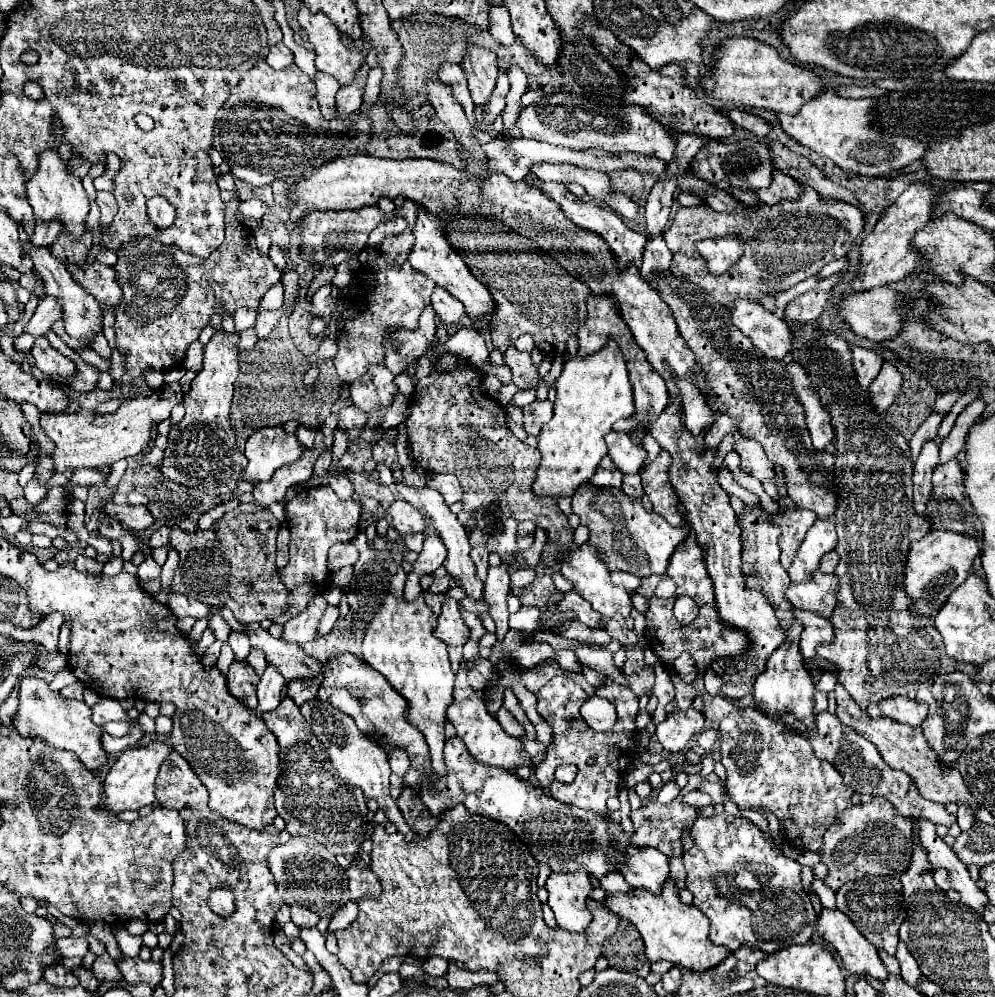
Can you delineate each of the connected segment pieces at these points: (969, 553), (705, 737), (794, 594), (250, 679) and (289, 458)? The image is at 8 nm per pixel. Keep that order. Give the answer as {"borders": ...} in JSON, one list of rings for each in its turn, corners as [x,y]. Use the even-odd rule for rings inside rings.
{"borders":[[[[932,530],[922,540],[910,544],[904,572],[904,592],[912,600],[910,612],[914,616],[936,616],[938,608],[946,604],[948,596],[968,578],[974,558],[978,556],[978,542],[958,532]]],[[[706,729],[704,733],[700,734],[697,738],[699,745],[702,745],[706,751],[711,750],[718,741],[717,732],[714,729]]],[[[814,572],[812,580],[790,584],[786,590],[786,598],[792,602],[794,608],[802,608],[822,618],[830,618],[836,604],[838,604],[838,586],[840,580],[836,574],[822,574]]],[[[232,662],[228,676],[226,676],[226,686],[234,698],[238,698],[240,702],[244,702],[246,706],[250,706],[254,710],[258,706],[258,700],[256,700],[258,680],[260,678],[256,676],[254,668],[250,668],[250,664]]],[[[270,426],[256,430],[246,442],[248,466],[244,470],[244,480],[250,484],[266,482],[272,478],[274,470],[284,464],[292,464],[302,454],[300,442],[286,434],[282,426]]]]}

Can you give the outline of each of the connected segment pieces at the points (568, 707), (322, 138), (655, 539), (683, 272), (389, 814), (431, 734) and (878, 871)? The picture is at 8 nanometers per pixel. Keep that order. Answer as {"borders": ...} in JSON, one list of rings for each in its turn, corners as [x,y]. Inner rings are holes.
{"borders":[[[[554,676],[538,694],[538,712],[540,716],[552,726],[554,730],[554,744],[552,748],[548,748],[546,758],[534,768],[534,776],[536,780],[542,784],[542,788],[546,792],[550,792],[552,798],[564,802],[564,804],[572,804],[578,808],[586,808],[598,814],[606,814],[606,800],[610,796],[618,796],[618,782],[626,771],[626,768],[636,758],[636,742],[634,742],[634,734],[636,734],[636,726],[634,726],[634,718],[638,712],[638,696],[626,688],[626,686],[618,686],[618,684],[604,684],[595,691],[595,695],[610,700],[616,706],[618,712],[618,720],[616,726],[610,732],[594,732],[580,716],[580,706],[589,698],[589,695],[580,688],[578,682],[574,682],[574,678],[570,676]],[[588,758],[594,758],[596,762],[594,766],[588,766]],[[562,764],[576,764],[578,772],[572,784],[560,784],[554,778],[554,770]]],[[[260,62],[258,66],[254,66],[254,68],[250,68],[248,72],[244,72],[242,80],[230,90],[230,98],[228,98],[228,100],[222,104],[222,108],[218,110],[218,124],[214,124],[214,144],[212,144],[212,146],[214,146],[214,150],[218,150],[218,152],[222,154],[224,162],[230,166],[230,174],[232,174],[234,178],[238,178],[238,180],[242,180],[242,182],[248,182],[248,184],[252,184],[254,188],[262,188],[262,186],[272,184],[274,180],[288,180],[288,178],[308,176],[310,172],[318,170],[322,164],[326,164],[326,162],[338,158],[338,156],[354,154],[360,146],[364,146],[364,144],[370,142],[370,136],[366,134],[368,128],[370,128],[370,118],[364,116],[362,112],[354,112],[354,114],[348,116],[348,118],[342,118],[342,116],[336,112],[336,118],[334,118],[334,120],[324,120],[322,114],[320,114],[320,108],[318,108],[318,100],[316,100],[316,96],[314,96],[312,80],[310,80],[296,64],[290,64],[290,66],[284,68],[284,70],[272,70],[266,62]]],[[[590,482],[582,484],[572,496],[572,510],[580,516],[580,524],[590,530],[590,544],[606,552],[610,570],[624,570],[638,578],[666,572],[668,560],[676,546],[686,540],[690,526],[670,526],[662,516],[648,514],[640,500],[628,498],[616,488],[596,488]]],[[[800,184],[800,188],[802,192],[794,200],[782,200],[782,204],[774,206],[762,202],[748,206],[748,216],[714,212],[712,208],[706,208],[706,204],[692,208],[680,206],[664,232],[664,240],[672,252],[670,270],[674,276],[704,286],[718,304],[730,308],[738,296],[746,296],[754,302],[762,302],[764,296],[776,296],[820,272],[828,262],[832,262],[832,258],[846,256],[850,246],[858,242],[864,228],[862,210],[838,198],[822,198],[806,184]],[[728,234],[744,240],[744,254],[738,264],[730,268],[730,272],[714,276],[706,272],[706,262],[698,254],[696,242]]],[[[308,700],[300,706],[302,716],[306,718],[306,722],[310,724],[310,728],[314,730],[314,734],[322,740],[322,744],[326,746],[326,756],[332,762],[332,766],[338,770],[340,778],[348,780],[350,784],[358,786],[366,798],[374,798],[380,806],[380,810],[384,810],[386,818],[396,824],[398,832],[402,832],[408,840],[414,840],[414,832],[410,830],[410,826],[406,824],[406,820],[402,818],[396,802],[390,798],[390,766],[388,766],[388,756],[386,752],[374,742],[368,740],[366,734],[362,734],[354,720],[350,716],[346,716],[344,712],[336,710],[330,702],[320,702],[320,700]]],[[[386,596],[372,622],[366,628],[362,642],[362,658],[374,670],[378,670],[390,686],[408,700],[406,720],[412,722],[426,738],[430,748],[432,772],[442,778],[446,776],[446,766],[442,760],[444,750],[444,722],[446,708],[452,704],[454,696],[454,672],[448,662],[448,646],[434,636],[436,616],[426,606],[424,598],[416,598],[414,602],[406,602],[404,598]]],[[[872,798],[868,804],[852,804],[838,814],[836,822],[824,832],[824,844],[818,854],[820,862],[828,866],[828,876],[822,882],[836,892],[842,884],[864,876],[902,874],[910,864],[912,846],[912,820],[898,814],[886,798]]]]}

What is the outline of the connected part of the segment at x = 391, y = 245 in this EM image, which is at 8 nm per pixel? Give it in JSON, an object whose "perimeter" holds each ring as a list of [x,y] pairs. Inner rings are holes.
{"perimeter":[[[404,230],[404,234],[400,236],[392,236],[388,240],[384,240],[382,244],[382,256],[388,260],[388,262],[406,262],[408,260],[408,254],[412,250],[412,244],[414,244],[414,236],[410,230]]]}

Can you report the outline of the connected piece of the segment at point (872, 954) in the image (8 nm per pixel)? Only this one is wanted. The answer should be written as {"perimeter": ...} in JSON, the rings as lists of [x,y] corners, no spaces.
{"perimeter":[[[824,908],[818,918],[818,934],[838,952],[846,972],[886,980],[888,970],[884,968],[878,950],[858,932],[846,914]]]}

